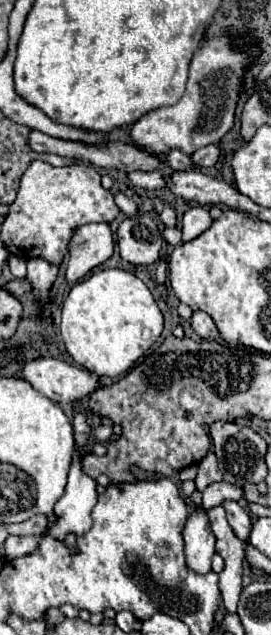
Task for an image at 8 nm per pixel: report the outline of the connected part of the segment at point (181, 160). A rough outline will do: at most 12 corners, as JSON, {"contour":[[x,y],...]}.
{"contour":[[180,150],[166,154],[166,162],[172,170],[194,168],[190,156]]}

